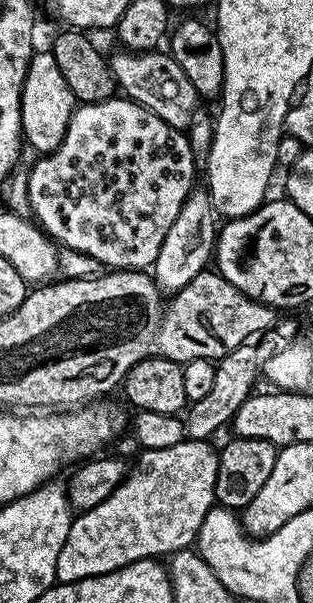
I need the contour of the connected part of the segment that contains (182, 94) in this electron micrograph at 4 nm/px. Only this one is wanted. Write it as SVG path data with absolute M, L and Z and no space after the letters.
M118 49L117 55L109 58L109 67L117 81L117 89L124 97L138 102L143 108L155 112L159 120L167 120L171 128L188 131L192 116L199 109L195 84L187 80L187 72L175 64L172 54L157 50Z

